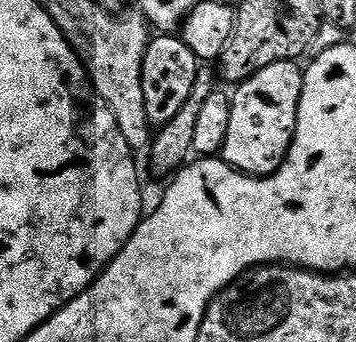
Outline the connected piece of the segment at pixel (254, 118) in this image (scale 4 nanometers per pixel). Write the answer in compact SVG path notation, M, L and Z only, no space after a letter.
M295 61L273 63L242 82L231 97L229 135L221 154L222 161L251 177L268 177L285 163L295 138L297 111L303 90L303 69Z

